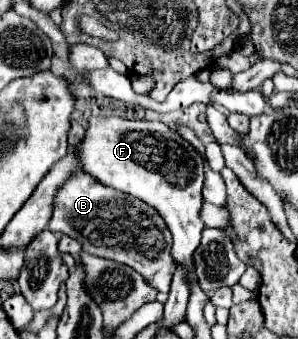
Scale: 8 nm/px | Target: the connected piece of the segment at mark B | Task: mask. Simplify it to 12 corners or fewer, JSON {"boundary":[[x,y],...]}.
{"boundary":[[75,172],[49,230],[169,292],[171,232],[151,206]]}

